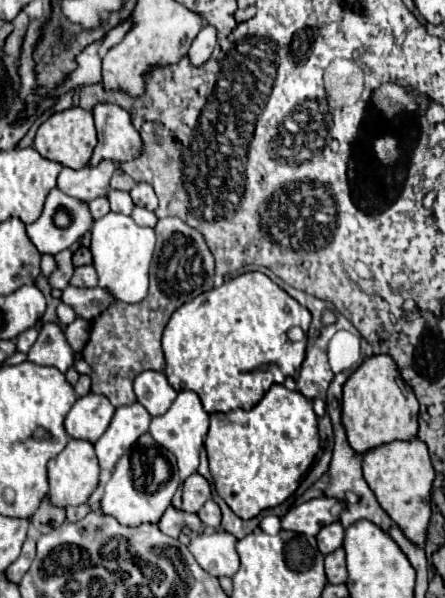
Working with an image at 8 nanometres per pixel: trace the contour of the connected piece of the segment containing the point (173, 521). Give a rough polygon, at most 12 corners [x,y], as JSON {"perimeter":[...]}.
{"perimeter":[[174,506],[162,514],[158,528],[178,538],[184,526],[198,522],[196,514],[184,514]]}

